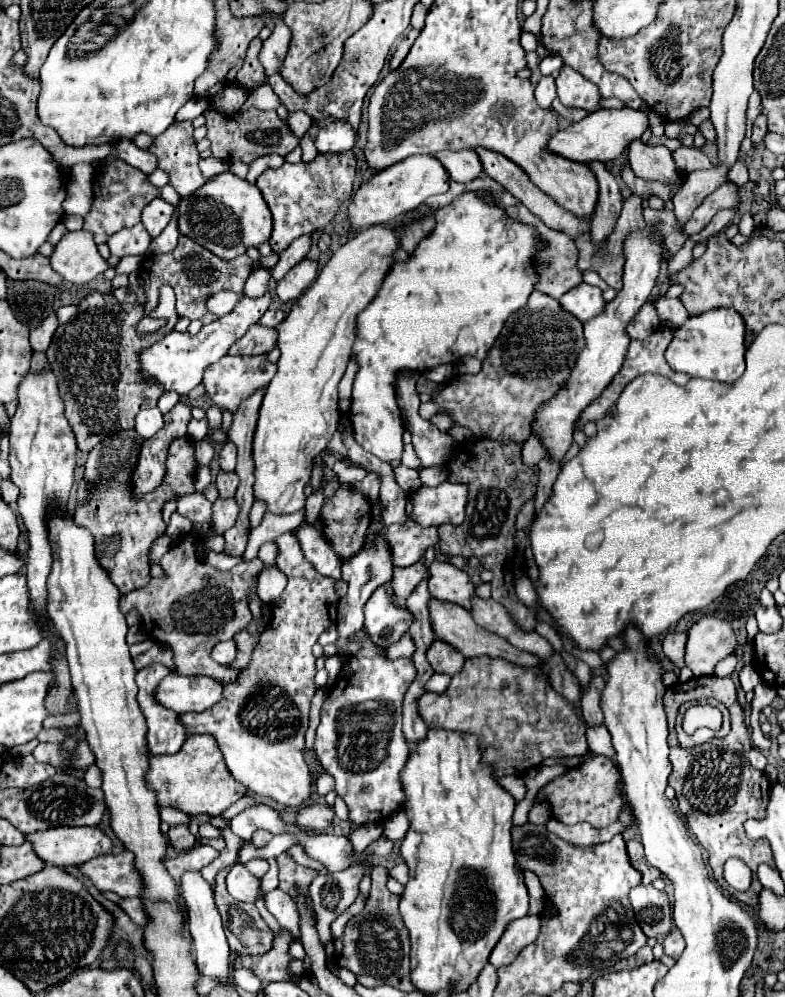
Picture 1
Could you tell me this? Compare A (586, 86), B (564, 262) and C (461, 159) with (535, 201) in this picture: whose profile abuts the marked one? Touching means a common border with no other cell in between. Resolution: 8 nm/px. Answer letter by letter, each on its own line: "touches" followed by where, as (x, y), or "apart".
A: apart
B: touches (545, 222)
C: touches (479, 158)

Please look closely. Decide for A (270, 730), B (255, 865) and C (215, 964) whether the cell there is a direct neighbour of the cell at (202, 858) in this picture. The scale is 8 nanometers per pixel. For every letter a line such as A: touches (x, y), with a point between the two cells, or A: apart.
A: apart
B: apart
C: touches (185, 872)

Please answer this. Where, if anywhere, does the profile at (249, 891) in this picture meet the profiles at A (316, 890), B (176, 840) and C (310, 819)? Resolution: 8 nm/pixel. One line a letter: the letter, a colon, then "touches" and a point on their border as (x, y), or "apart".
A: apart
B: apart
C: apart

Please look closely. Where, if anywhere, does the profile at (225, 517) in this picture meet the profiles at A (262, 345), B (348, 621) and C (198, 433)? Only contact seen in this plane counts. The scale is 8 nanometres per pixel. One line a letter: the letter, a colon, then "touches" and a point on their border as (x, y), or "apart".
A: apart
B: apart
C: apart

